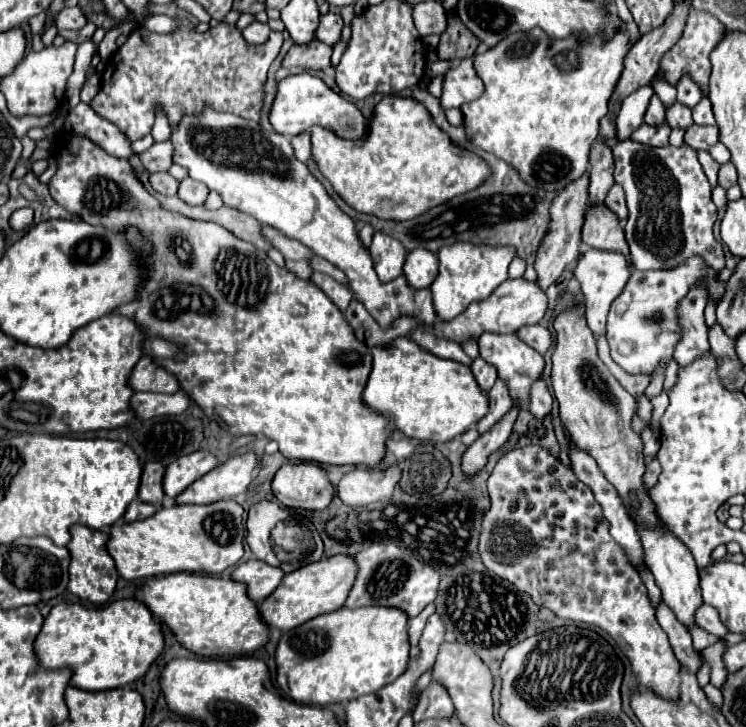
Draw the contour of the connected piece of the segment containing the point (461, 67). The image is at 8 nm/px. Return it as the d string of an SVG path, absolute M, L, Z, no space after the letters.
M463 59L455 69L447 71L443 77L443 93L441 93L441 107L461 107L469 99L477 99L481 95L483 83L477 79L473 71L473 59Z

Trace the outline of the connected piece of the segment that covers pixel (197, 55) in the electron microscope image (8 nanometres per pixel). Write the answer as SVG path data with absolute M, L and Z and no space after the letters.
M179 21L181 29L175 33L159 35L151 33L143 27L137 27L127 41L111 55L107 61L107 67L101 75L101 93L91 101L91 107L97 115L111 121L119 131L129 139L137 141L145 137L155 121L155 105L161 103L169 123L175 127L177 119L185 113L201 111L205 103L217 107L217 111L229 111L235 115L241 115L249 121L259 121L261 113L261 99L263 99L263 85L267 81L267 71L273 59L277 57L281 45L283 45L283 33L273 31L269 41L263 45L249 45L245 43L241 31L235 25L219 23L217 27L207 29L205 33L195 33L193 25L189 21Z

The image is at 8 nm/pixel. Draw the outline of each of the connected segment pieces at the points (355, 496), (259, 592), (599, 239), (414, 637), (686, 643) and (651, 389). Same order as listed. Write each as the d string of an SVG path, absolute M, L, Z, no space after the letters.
M391 465L385 471L381 471L381 469L355 469L355 471L347 473L339 481L337 491L339 491L339 497L343 499L343 503L349 503L349 505L369 505L369 503L375 503L375 501L391 497L395 487L397 487L397 483L399 483L399 479L401 479L401 469L397 465Z
M251 559L251 561L237 565L231 573L231 579L245 583L247 597L255 603L261 603L267 595L271 595L275 591L275 587L283 579L283 573L277 571L277 567L269 567L267 563Z
M605 203L587 207L581 227L581 241L593 249L621 251L629 259L629 249L619 217Z
M427 605L417 617L413 617L411 621L409 621L409 645L411 647L417 647L417 643L419 643L419 637L421 637L421 631L423 631L423 627L425 627L425 623L427 623L427 619L429 619L429 615L435 611L435 607L433 605Z
M663 601L657 605L657 621L659 621L661 629L667 633L675 657L685 667L689 667L689 671L697 673L699 671L699 665L701 665L701 659L699 659L699 655L693 649L691 635L689 635L687 627L677 621L677 617L673 615L673 611L669 611L669 607Z
M663 369L661 371L655 371L653 373L653 379L651 379L651 383L649 383L649 387L645 389L645 397L647 399L653 399L655 395L659 395L663 391Z

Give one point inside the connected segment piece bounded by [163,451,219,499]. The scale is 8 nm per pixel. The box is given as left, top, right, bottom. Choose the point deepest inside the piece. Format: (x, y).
(180, 474)

